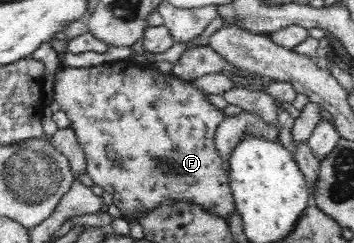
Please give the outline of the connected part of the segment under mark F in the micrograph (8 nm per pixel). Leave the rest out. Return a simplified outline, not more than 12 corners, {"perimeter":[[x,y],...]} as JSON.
{"perimeter":[[57,69],[88,176],[130,225],[166,199],[236,211],[193,81]]}

